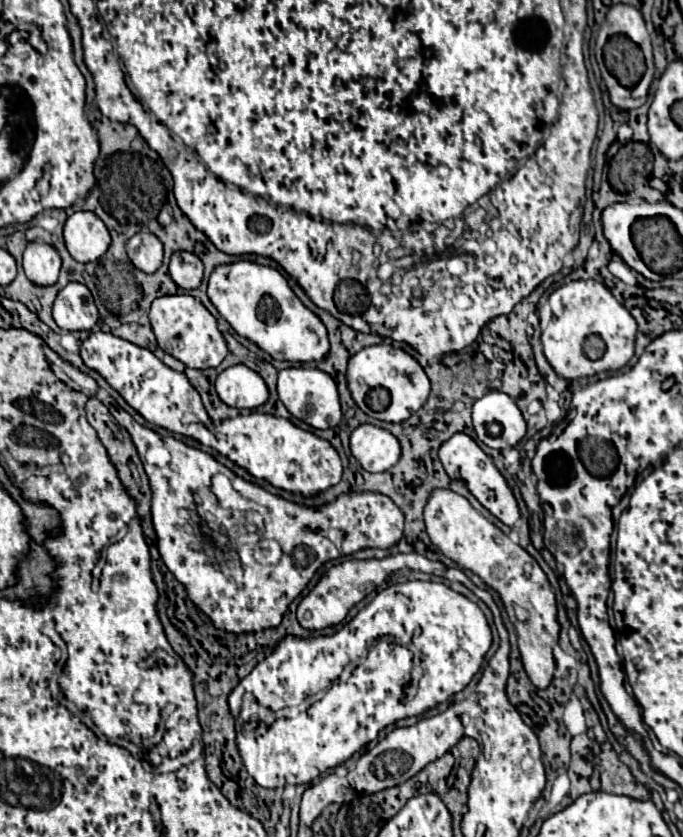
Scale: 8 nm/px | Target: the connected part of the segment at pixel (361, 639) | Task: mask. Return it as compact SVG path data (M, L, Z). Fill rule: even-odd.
M407 581L405 583L390 585L380 591L372 603L368 603L352 621L348 621L342 629L334 635L318 635L312 639L300 639L294 635L286 635L278 641L272 655L260 661L242 681L232 689L234 697L228 695L232 713L240 713L242 695L252 691L254 699L270 707L278 709L296 709L296 715L290 719L276 719L272 725L260 723L246 723L240 725L238 733L238 751L244 761L246 771L256 779L256 783L264 788L282 787L287 784L311 783L312 779L320 777L326 769L336 767L350 759L356 751L378 737L378 731L396 723L398 719L420 715L422 711L436 707L438 703L446 701L454 693L462 691L470 679L478 673L486 651L490 649L492 633L486 623L484 613L476 603L466 599L464 595L452 591L444 583L432 581ZM406 643L418 645L422 655L424 675L420 677L420 685L416 691L414 701L402 705L402 685L408 681L412 653L406 649Z

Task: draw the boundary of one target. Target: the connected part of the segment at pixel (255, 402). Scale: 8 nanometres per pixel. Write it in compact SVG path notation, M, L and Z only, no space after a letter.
M242 363L224 369L216 377L216 393L226 405L236 409L256 409L268 399L264 379Z

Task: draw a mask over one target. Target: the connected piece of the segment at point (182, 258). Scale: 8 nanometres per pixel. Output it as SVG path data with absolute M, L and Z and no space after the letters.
M178 251L178 253L172 253L168 271L178 287L190 291L190 289L196 289L200 285L204 267L202 267L202 261L194 253Z

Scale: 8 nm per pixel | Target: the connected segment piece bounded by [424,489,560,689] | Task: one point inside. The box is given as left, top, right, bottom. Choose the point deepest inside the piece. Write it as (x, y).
(454, 526)

